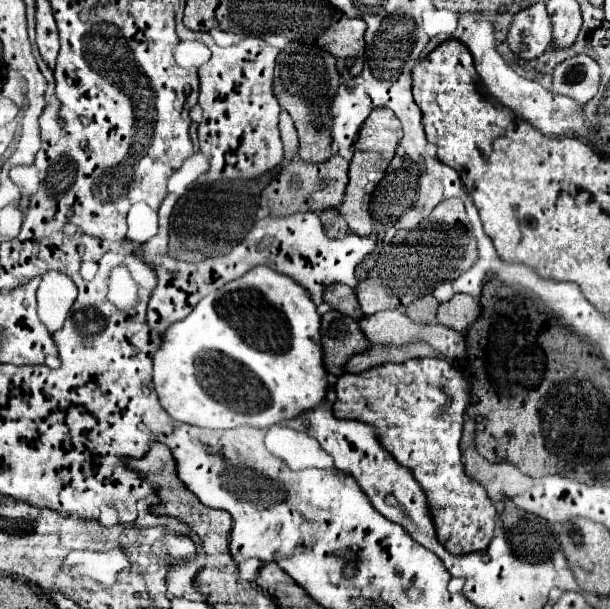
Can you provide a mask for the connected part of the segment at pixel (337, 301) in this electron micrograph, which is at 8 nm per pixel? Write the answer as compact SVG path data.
M331 285L325 291L323 299L325 299L325 303L331 309L335 309L335 311L339 311L343 315L349 315L353 319L363 319L365 317L363 311L361 311L361 307L359 307L359 303L357 303L355 291L349 289L349 287L345 287L345 285Z

